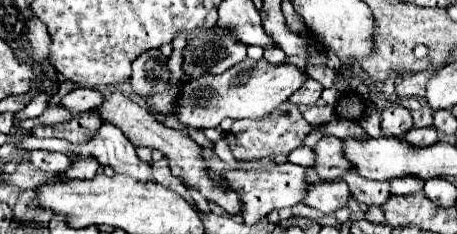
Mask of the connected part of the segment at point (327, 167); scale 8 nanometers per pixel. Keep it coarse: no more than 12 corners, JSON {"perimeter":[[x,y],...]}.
{"perimeter":[[323,136],[315,146],[321,180],[355,172],[343,158],[341,140]]}

